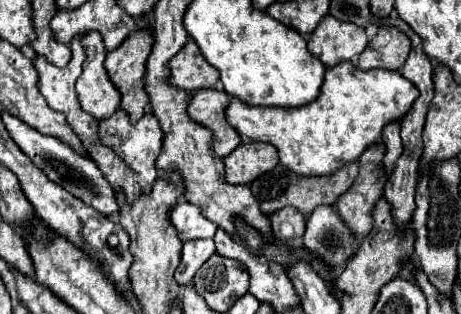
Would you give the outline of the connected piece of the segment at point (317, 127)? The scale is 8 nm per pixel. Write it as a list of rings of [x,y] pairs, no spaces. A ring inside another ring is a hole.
[[[348,61],[326,71],[320,99],[312,107],[276,111],[274,107],[250,107],[232,99],[226,109],[226,121],[252,141],[272,143],[280,153],[282,165],[290,171],[306,177],[326,177],[354,163],[364,149],[378,143],[382,129],[388,123],[402,121],[416,99],[416,87],[398,71],[360,71]]]

